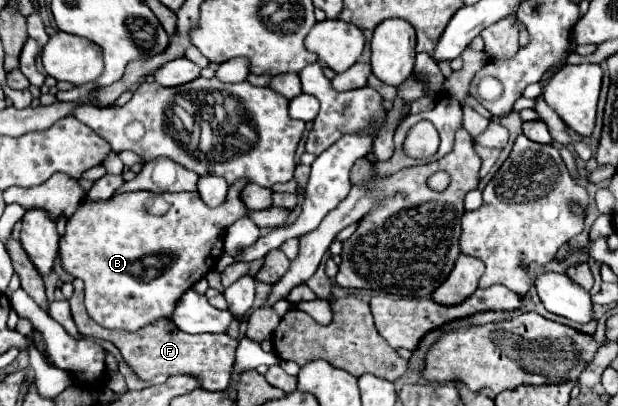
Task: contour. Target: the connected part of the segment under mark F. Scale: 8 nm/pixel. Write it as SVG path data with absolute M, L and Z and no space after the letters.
M74 280L74 296L68 300L72 318L86 338L104 338L110 340L124 356L124 360L136 370L136 374L144 380L152 380L158 374L192 374L202 380L202 388L206 390L226 390L228 378L234 364L234 354L238 340L230 338L226 333L221 334L186 334L180 332L170 320L156 320L154 324L148 324L142 328L142 332L110 332L108 328L98 328L94 320L90 320L86 308L84 308L84 284L82 280Z

